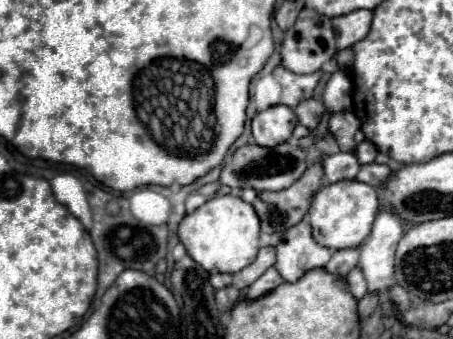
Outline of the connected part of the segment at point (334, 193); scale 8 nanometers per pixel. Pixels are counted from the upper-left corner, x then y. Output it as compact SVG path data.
M340 181L330 187L324 187L318 191L310 205L310 227L312 237L328 247L328 249L348 249L348 247L360 247L364 239L370 235L374 217L378 215L378 195L376 189L360 183L360 181Z

